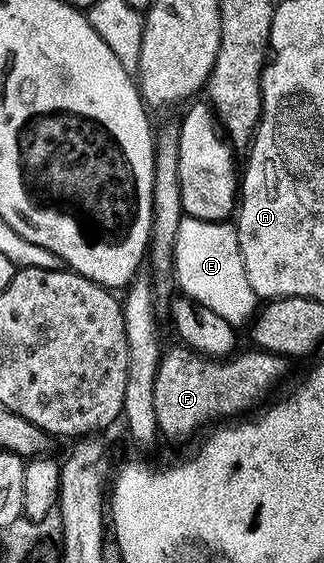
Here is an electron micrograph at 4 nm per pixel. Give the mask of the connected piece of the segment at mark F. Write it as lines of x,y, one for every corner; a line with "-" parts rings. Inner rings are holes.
175,343
168,353
166,350
159,358
157,379
153,383
153,411
157,411
160,434
171,441
183,441
186,437
193,436
202,425
210,426
220,419
239,419
258,410
268,400
266,397
278,387
279,380
286,375
289,361
278,353
266,353
265,350
254,347
248,350
248,353
239,351
222,359
206,357
196,349
188,349
182,343

